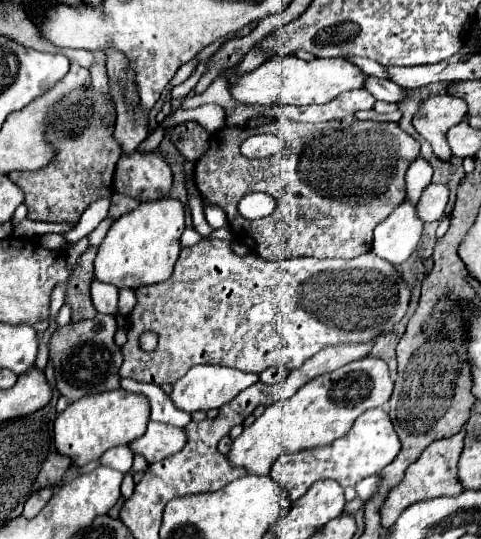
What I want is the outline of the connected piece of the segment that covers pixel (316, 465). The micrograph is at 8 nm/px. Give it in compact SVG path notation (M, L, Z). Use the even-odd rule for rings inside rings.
M368 409L354 421L350 433L340 437L338 441L322 447L322 449L306 449L302 453L282 455L278 457L270 471L270 477L286 489L288 497L298 499L306 493L306 489L320 479L334 479L342 487L354 487L364 477L380 473L388 463L396 459L400 451L400 439L392 427L392 421L384 409Z

